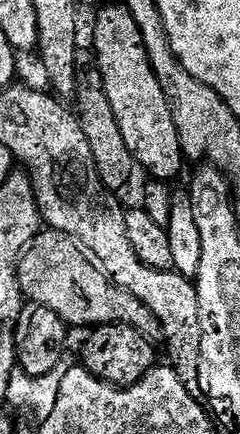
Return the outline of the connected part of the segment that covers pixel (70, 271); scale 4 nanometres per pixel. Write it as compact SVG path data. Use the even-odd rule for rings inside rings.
M45 228L39 232L25 250L17 267L20 292L33 302L33 306L49 308L60 316L68 327L88 325L128 325L149 339L161 336L160 320L143 305L137 297L130 295L100 270L99 265L88 256L76 238L57 229Z

